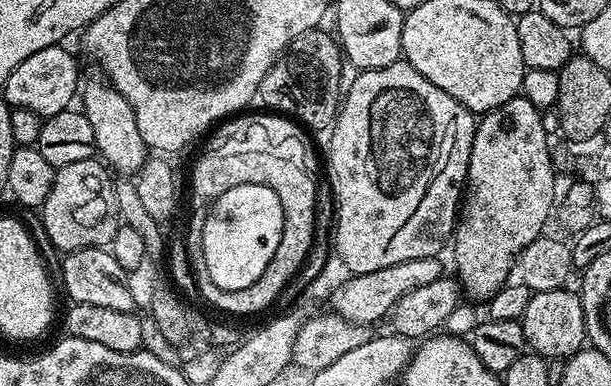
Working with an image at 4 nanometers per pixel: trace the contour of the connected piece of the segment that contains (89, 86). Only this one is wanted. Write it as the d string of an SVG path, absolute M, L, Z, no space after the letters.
M96 74L91 76L86 83L84 80L79 91L80 110L84 111L87 121L91 121L95 129L96 154L118 176L136 176L146 161L147 148L139 133L139 121L135 121L135 109L131 109L127 97L123 97L123 93L116 91L104 74Z

